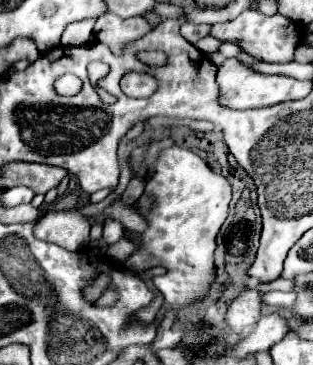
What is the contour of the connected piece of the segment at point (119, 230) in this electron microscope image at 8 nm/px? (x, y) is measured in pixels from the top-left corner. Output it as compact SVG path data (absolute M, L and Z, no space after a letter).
M107 217L107 219L105 219L103 241L105 241L107 245L113 245L115 241L119 241L123 233L125 233L125 229L123 229L123 225L121 225L117 219L111 219L111 217Z

